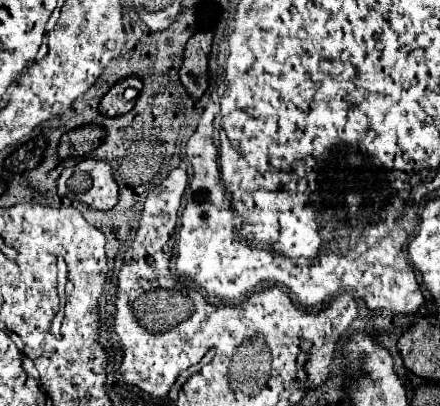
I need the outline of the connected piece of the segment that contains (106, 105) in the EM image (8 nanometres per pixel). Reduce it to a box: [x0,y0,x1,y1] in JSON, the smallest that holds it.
[99,77,141,117]

